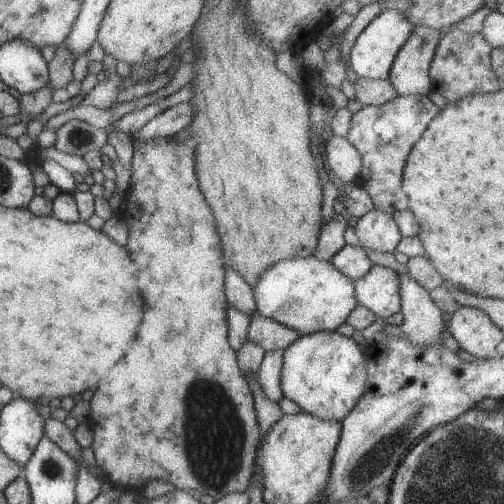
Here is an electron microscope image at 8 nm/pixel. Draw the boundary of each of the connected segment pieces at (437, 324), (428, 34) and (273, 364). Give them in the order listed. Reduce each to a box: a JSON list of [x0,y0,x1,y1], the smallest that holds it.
[[387,274,446,346],[388,27,438,96],[257,350,284,402]]

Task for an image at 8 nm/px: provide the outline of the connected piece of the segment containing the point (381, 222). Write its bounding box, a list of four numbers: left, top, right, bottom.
[354,208,402,252]

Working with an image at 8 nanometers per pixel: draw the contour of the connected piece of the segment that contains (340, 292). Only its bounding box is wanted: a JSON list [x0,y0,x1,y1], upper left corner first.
[252,256,357,336]

